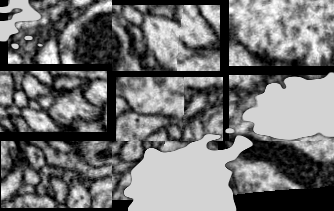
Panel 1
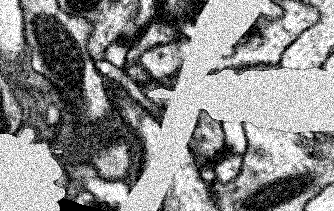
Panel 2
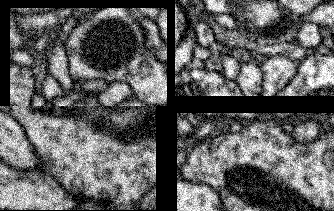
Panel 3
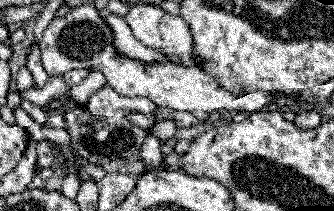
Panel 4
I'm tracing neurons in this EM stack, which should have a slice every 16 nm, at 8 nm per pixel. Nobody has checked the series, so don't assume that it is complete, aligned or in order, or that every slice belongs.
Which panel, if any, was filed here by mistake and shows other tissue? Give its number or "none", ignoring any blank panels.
2

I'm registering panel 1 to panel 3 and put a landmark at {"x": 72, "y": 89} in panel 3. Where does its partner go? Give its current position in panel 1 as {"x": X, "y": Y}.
{"x": 53, "y": 87}

